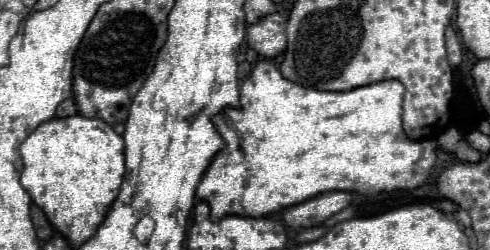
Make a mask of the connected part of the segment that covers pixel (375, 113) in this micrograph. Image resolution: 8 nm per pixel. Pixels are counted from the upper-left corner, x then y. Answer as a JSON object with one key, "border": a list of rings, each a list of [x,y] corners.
{"border":[[[260,60],[254,66],[254,70],[250,72],[250,76],[240,86],[240,110],[226,108],[220,116],[214,118],[214,124],[218,126],[222,138],[226,140],[226,148],[214,156],[214,160],[208,166],[202,182],[196,188],[196,196],[208,202],[210,212],[212,212],[212,220],[220,220],[228,214],[252,216],[252,218],[268,216],[286,208],[286,206],[300,204],[304,200],[310,200],[316,194],[324,194],[324,192],[332,192],[332,190],[358,192],[362,196],[372,196],[372,194],[378,194],[378,192],[392,192],[392,190],[414,190],[416,186],[424,184],[430,178],[430,172],[436,164],[438,142],[436,140],[414,140],[414,138],[406,136],[406,132],[402,128],[402,96],[404,96],[404,84],[400,84],[398,80],[380,80],[380,82],[374,82],[374,84],[368,84],[368,86],[346,90],[346,92],[322,92],[322,90],[316,90],[316,88],[304,88],[296,82],[286,80],[280,74],[280,70],[276,66],[272,66],[272,62]]]}

